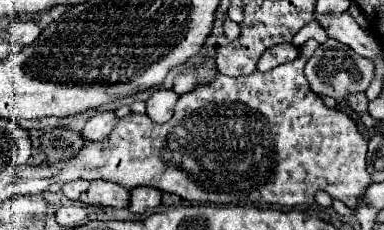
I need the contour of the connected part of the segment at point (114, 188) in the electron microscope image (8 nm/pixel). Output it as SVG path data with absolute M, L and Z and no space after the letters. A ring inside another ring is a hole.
M91 181L89 189L81 193L81 201L87 205L101 205L101 207L115 207L123 209L129 207L129 191L121 185L113 185L113 181Z

